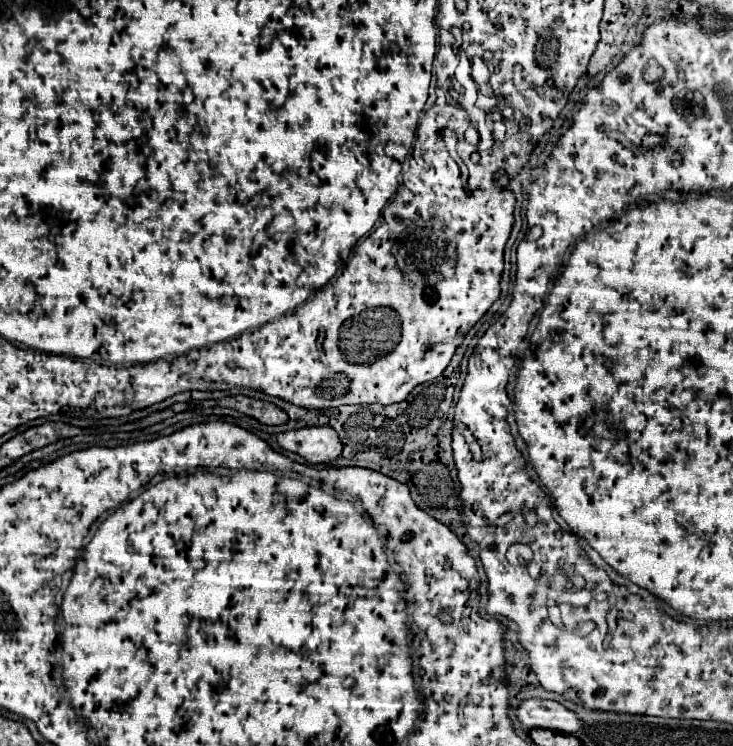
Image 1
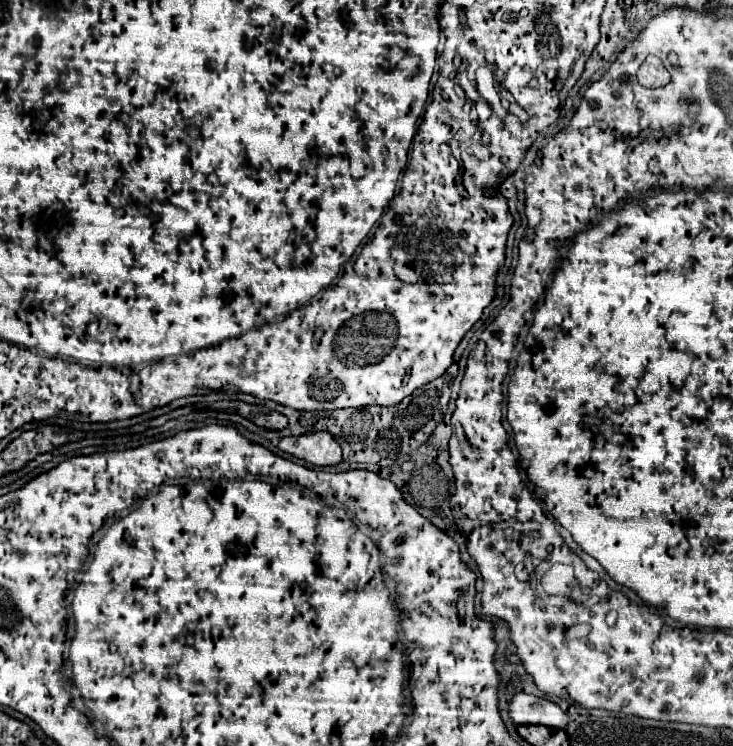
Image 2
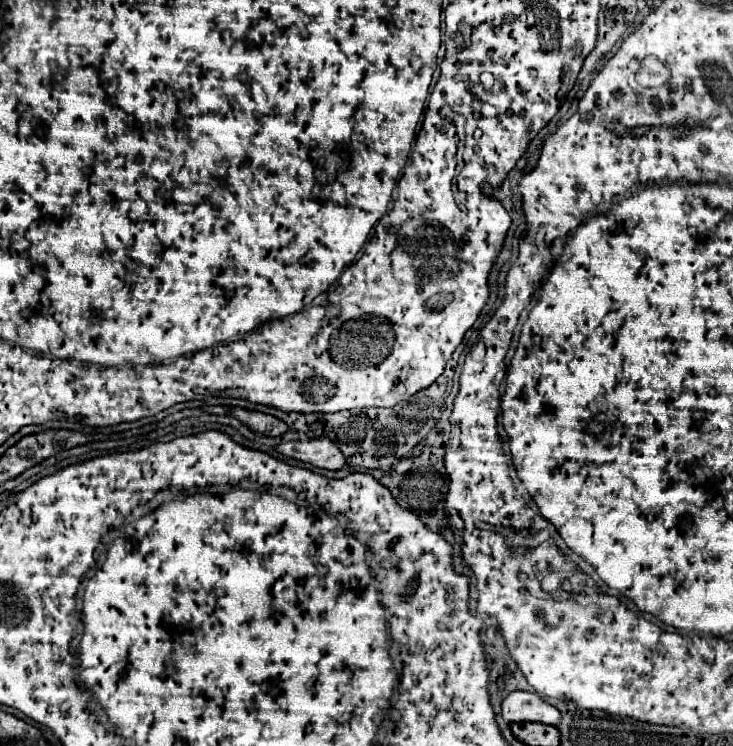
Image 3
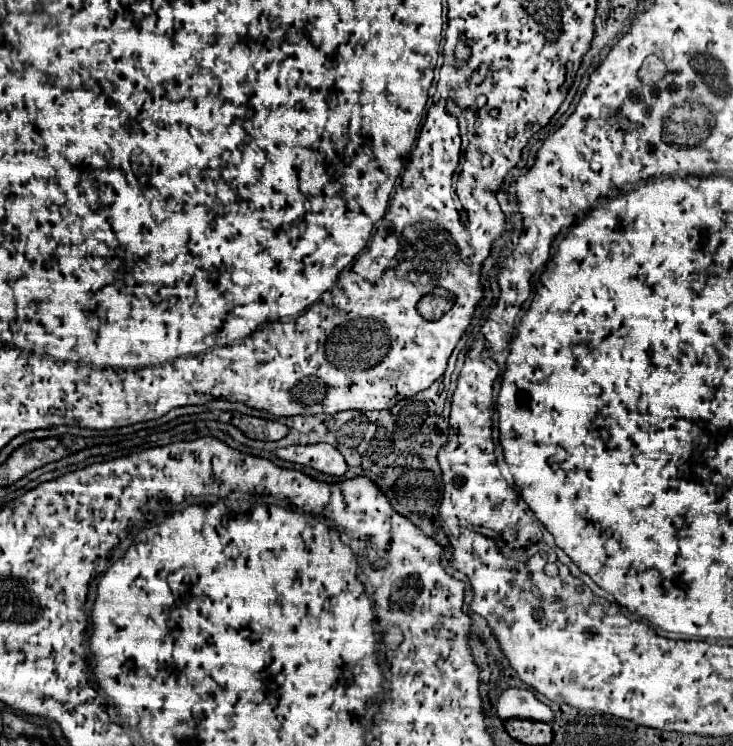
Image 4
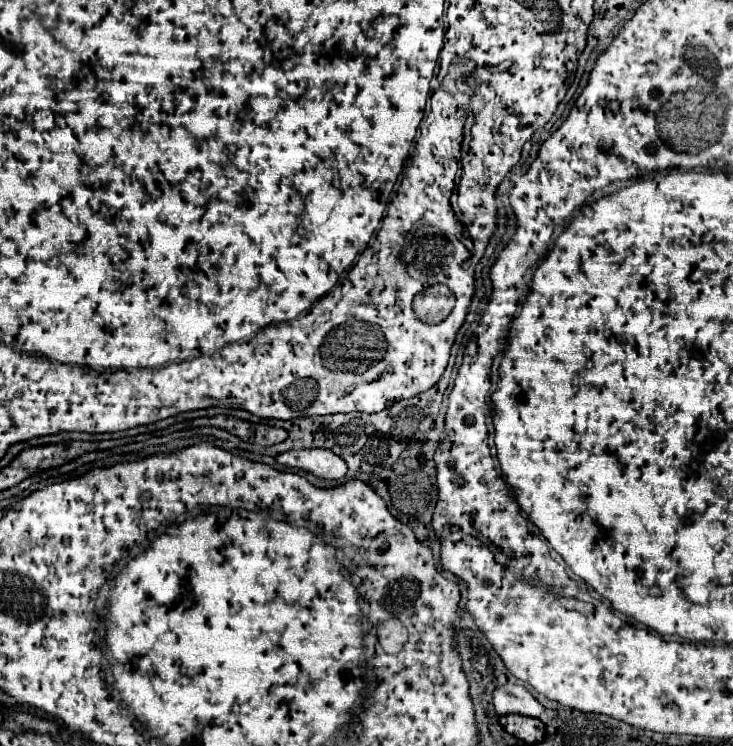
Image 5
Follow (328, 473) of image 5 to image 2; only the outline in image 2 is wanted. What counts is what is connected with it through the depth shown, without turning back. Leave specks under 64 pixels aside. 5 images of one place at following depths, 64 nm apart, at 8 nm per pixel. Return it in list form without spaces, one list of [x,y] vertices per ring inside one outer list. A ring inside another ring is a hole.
[[[330,432],[284,436],[280,438],[278,448],[314,466],[332,466],[342,462],[342,448]]]

